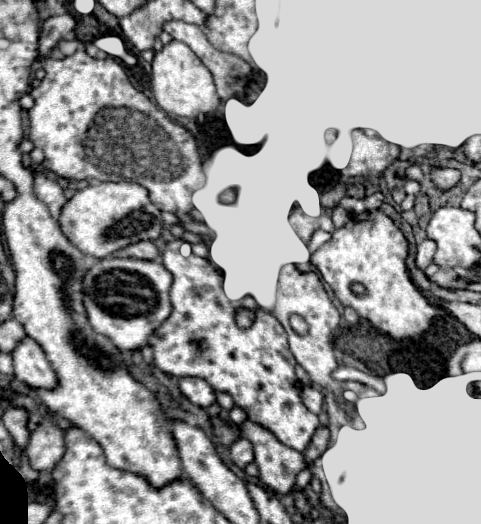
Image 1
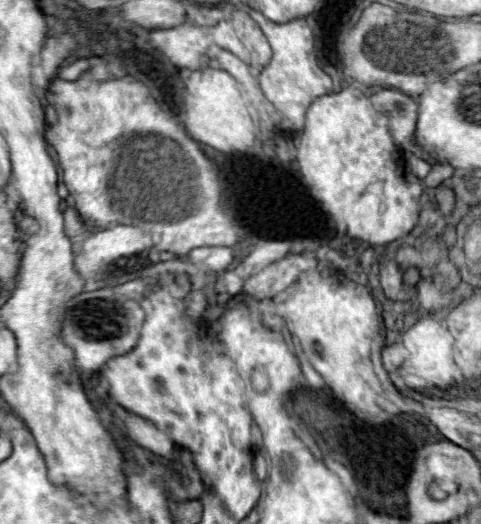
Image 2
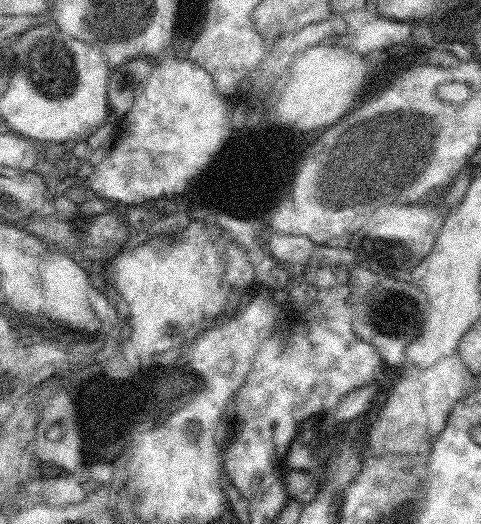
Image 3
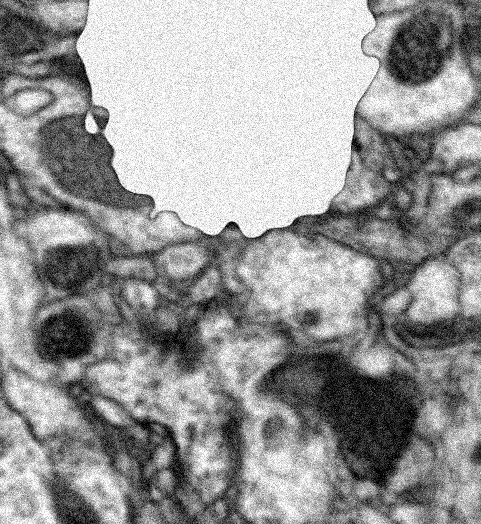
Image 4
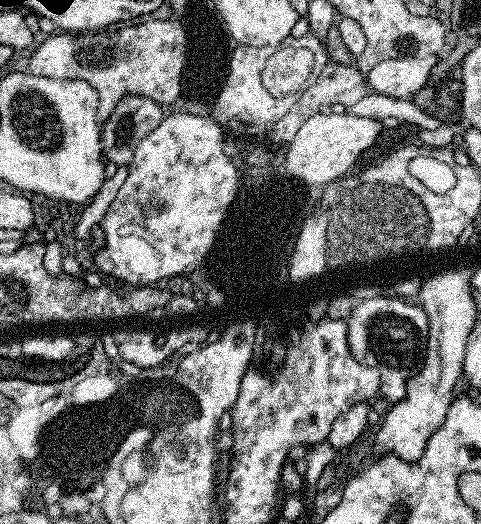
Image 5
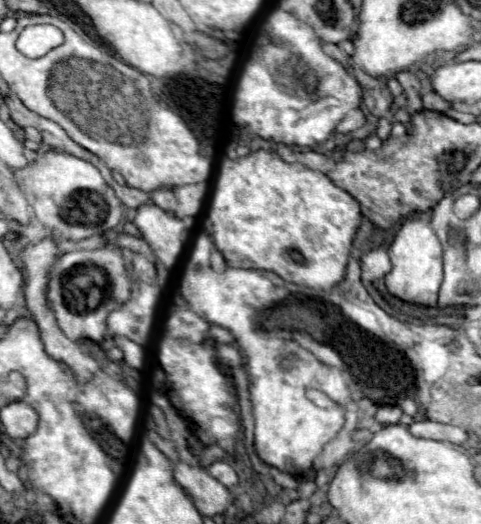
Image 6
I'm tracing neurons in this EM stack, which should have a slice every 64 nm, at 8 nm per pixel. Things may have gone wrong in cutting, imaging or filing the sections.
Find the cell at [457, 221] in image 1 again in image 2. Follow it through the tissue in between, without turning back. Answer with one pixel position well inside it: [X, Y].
[430, 346]

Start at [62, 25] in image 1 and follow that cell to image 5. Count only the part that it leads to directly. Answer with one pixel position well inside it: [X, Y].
[479, 152]

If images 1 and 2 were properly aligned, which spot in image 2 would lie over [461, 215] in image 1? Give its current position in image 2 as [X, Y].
[447, 331]

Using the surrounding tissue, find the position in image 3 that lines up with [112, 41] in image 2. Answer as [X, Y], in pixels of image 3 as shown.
[430, 28]

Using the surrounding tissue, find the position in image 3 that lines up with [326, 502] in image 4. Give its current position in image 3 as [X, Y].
[140, 492]

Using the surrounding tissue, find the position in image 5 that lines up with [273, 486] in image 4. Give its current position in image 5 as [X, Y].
[172, 512]

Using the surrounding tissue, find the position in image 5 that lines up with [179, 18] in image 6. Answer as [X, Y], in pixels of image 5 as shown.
[298, 120]

